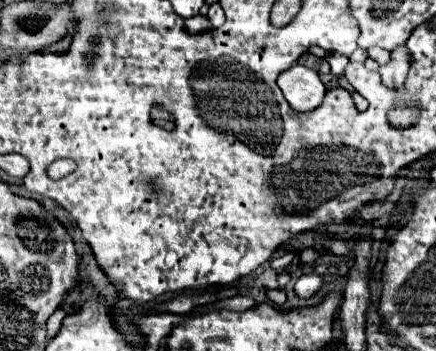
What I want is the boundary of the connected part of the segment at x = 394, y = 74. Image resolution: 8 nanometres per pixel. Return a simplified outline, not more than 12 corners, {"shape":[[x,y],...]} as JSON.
{"shape":[[405,45],[391,51],[391,61],[379,67],[385,85],[403,87],[409,71]]}

